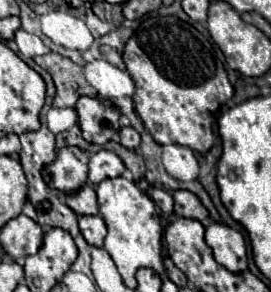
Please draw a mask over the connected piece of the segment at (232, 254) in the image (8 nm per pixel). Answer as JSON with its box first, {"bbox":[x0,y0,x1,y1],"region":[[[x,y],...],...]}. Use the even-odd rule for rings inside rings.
{"bbox":[206,224,246,274],"region":[[[210,224],[206,228],[206,244],[212,248],[216,262],[226,270],[236,274],[246,270],[246,244],[238,230],[222,224]]]}

